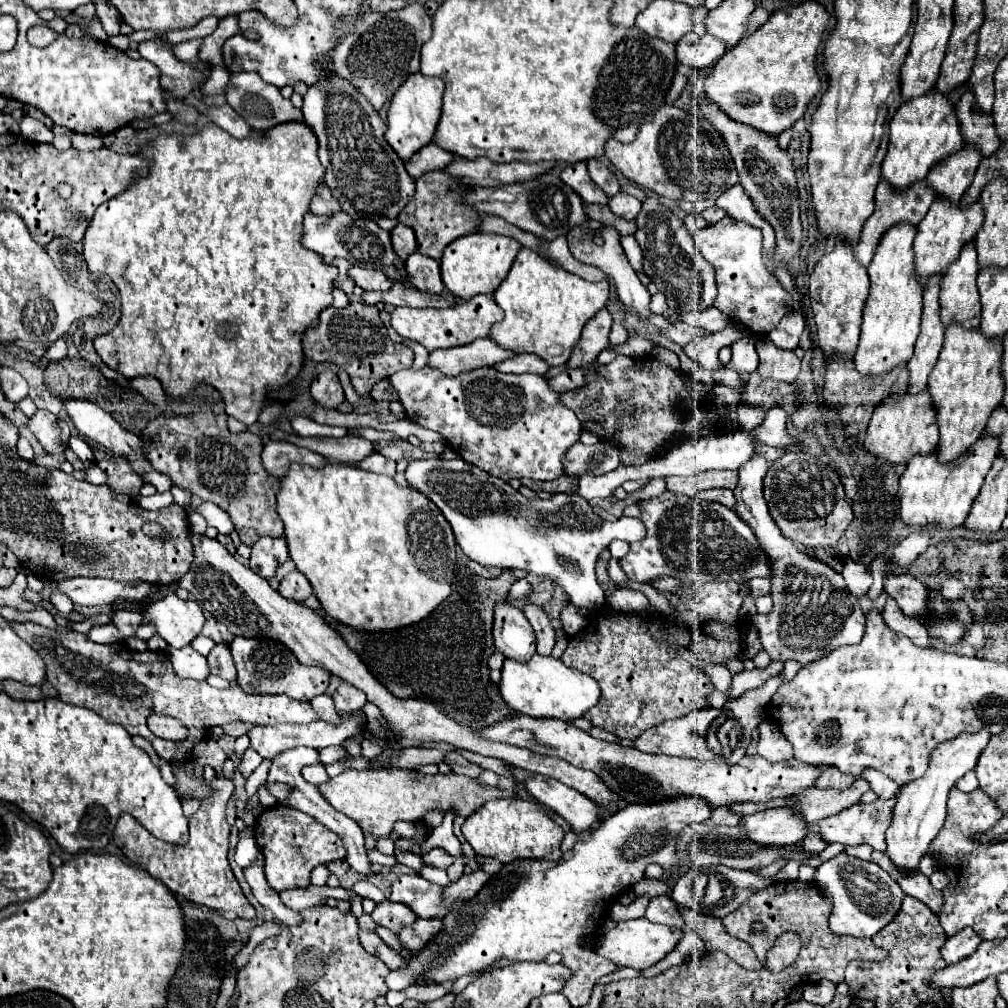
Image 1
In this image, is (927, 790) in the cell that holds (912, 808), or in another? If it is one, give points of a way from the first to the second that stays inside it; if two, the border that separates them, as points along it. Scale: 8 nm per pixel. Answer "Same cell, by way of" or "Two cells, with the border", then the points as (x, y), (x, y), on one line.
Same cell, by way of (921, 800)

